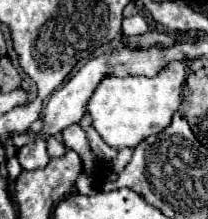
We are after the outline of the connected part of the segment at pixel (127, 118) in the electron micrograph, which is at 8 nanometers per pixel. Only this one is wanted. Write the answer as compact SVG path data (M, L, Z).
M171 62L163 74L155 78L105 78L91 100L87 112L93 118L93 128L111 148L135 148L151 134L159 134L171 124L173 114L181 108L181 90L185 84L185 64Z

